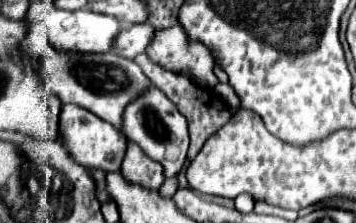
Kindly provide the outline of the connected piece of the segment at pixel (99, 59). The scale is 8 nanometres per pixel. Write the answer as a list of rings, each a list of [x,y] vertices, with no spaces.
[[[52,51],[50,57],[40,59],[40,75],[44,77],[46,87],[52,89],[62,103],[74,103],[74,105],[80,105],[80,107],[88,109],[90,113],[98,115],[100,119],[104,119],[112,127],[116,127],[116,131],[120,131],[122,135],[124,135],[122,121],[124,121],[126,105],[130,105],[136,97],[144,95],[150,87],[154,87],[152,81],[148,81],[148,77],[144,77],[142,69],[132,59],[120,57],[116,53],[82,53],[82,55],[72,55],[72,53]]]

